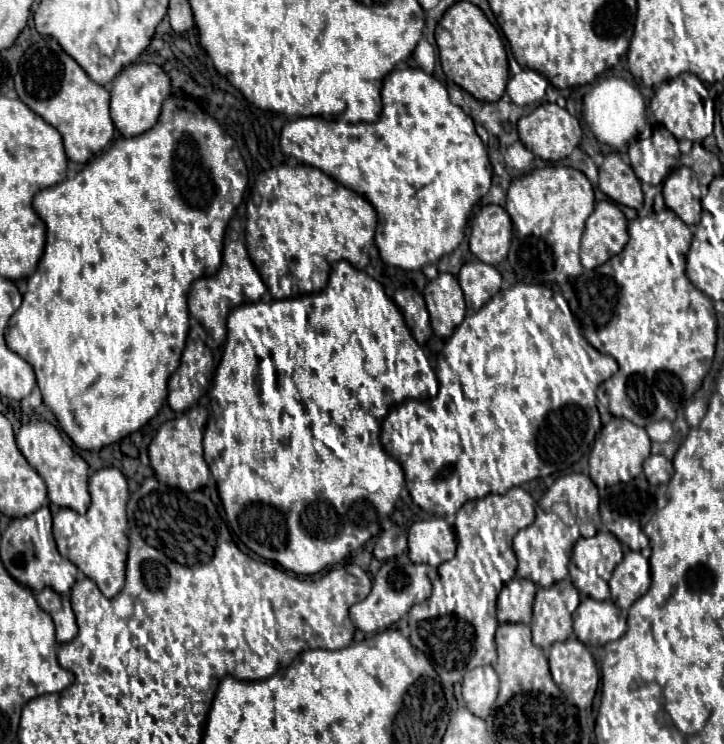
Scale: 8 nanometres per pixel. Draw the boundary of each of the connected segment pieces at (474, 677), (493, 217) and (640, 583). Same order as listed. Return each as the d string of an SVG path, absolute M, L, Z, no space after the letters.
M479 666L465 674L463 678L463 700L467 708L479 716L487 718L499 692L499 678L491 666Z
M497 204L483 206L471 226L469 250L487 264L499 264L505 260L511 244L511 218L505 208Z
M627 550L609 580L611 600L619 608L629 608L635 600L647 594L649 584L651 584L649 560L643 558L641 552Z

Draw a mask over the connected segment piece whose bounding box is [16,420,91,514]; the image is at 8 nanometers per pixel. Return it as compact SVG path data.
M39 420L33 424L22 425L16 434L16 443L23 456L29 460L29 464L41 474L41 478L47 484L47 496L51 504L71 508L79 514L87 512L87 506L91 502L87 492L87 478L89 478L89 466L87 462L61 438L59 430L49 424L47 420Z

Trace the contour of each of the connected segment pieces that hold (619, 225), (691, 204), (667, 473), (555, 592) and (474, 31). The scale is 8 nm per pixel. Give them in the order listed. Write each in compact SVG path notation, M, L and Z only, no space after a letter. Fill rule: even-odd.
M611 200L597 202L581 238L581 264L587 270L601 266L611 256L619 254L627 240L627 220L617 204Z
M681 166L669 174L663 182L663 198L667 208L671 208L685 224L693 226L700 222L702 194L696 181L696 176L691 175L691 168Z
M653 454L643 464L645 476L651 484L665 484L673 476L673 464L663 454Z
M571 580L555 582L549 588L539 588L533 604L533 642L549 650L553 642L567 640L573 632L573 612L579 605L579 592Z
M455 2L455 6L449 6L447 14L443 14L435 28L435 40L443 72L449 80L483 102L495 102L505 94L509 80L507 52L497 28L487 20L479 6L473 2Z

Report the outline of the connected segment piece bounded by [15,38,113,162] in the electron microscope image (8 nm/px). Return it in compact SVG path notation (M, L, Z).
M43 38L25 50L19 72L15 74L15 90L23 104L59 130L69 160L87 162L111 142L113 122L109 116L109 90L95 84L57 40Z

